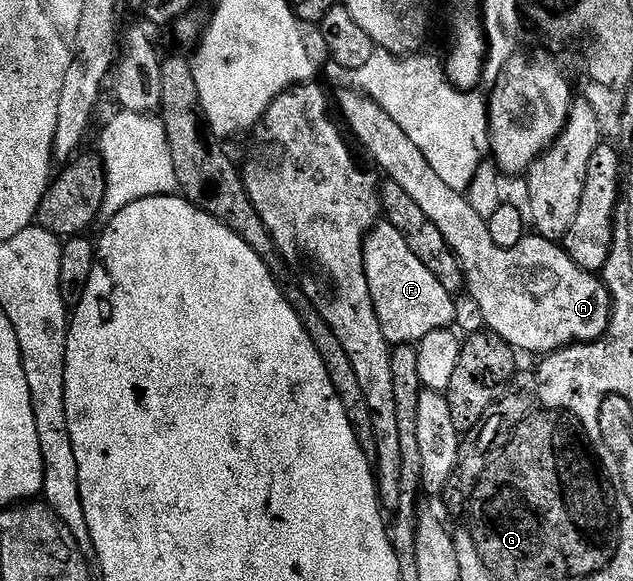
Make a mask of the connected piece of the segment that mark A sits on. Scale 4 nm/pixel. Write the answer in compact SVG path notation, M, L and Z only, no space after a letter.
M341 91L335 95L335 107L344 126L351 133L353 130L358 141L369 150L370 157L389 174L391 182L402 187L419 204L419 209L423 209L423 213L427 213L427 217L435 221L435 229L443 233L447 245L451 245L461 263L467 294L479 303L488 330L507 341L518 352L534 351L537 357L572 347L575 343L593 343L605 336L611 314L609 290L594 272L584 271L579 265L575 265L568 250L560 242L529 233L519 241L519 245L509 251L495 245L495 241L491 241L491 229L487 220L479 217L475 209L471 209L468 198L462 192L451 189L451 185L446 185L436 175L427 157L423 157L423 152L411 142L411 137L407 137L407 133L403 133L403 129L399 129L395 121L391 121L391 116L382 109L374 96L372 99L361 91Z

